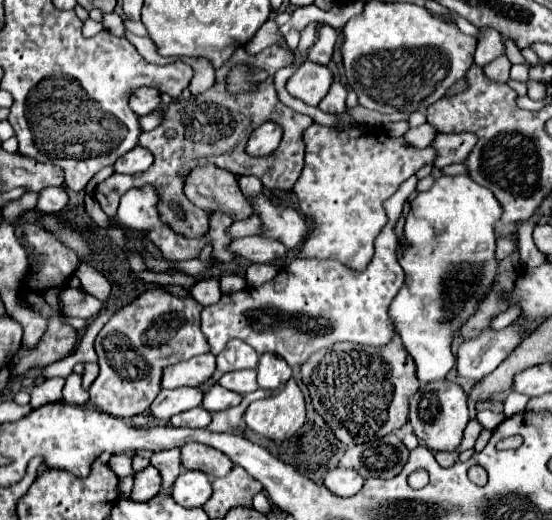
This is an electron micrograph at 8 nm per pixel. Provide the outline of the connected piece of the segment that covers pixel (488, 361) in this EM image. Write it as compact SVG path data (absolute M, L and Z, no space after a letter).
M512 324L500 332L486 328L480 338L464 342L458 350L458 374L466 378L482 378L492 372L520 344L520 334L522 330Z

